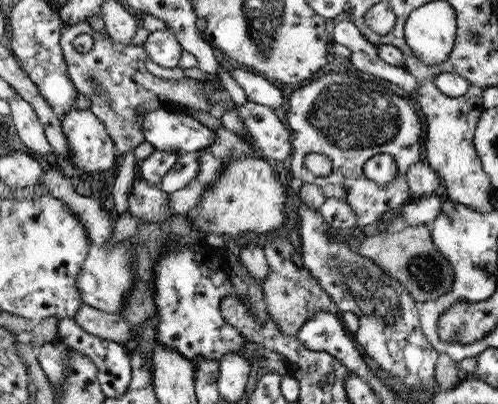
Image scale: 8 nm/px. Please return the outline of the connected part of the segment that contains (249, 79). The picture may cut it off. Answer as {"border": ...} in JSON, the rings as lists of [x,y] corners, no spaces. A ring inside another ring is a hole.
{"border":[[[231,69],[231,77],[245,90],[249,101],[275,110],[283,105],[283,93],[266,77],[248,69]]]}

